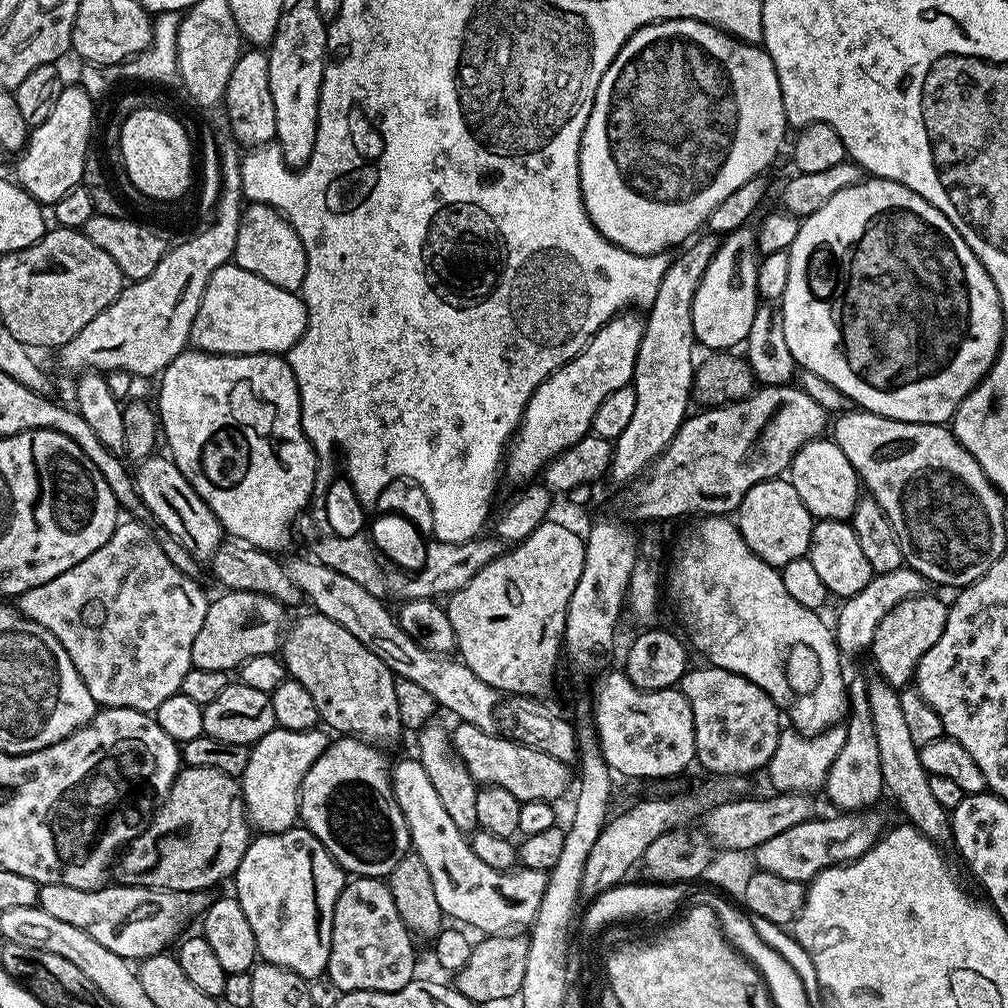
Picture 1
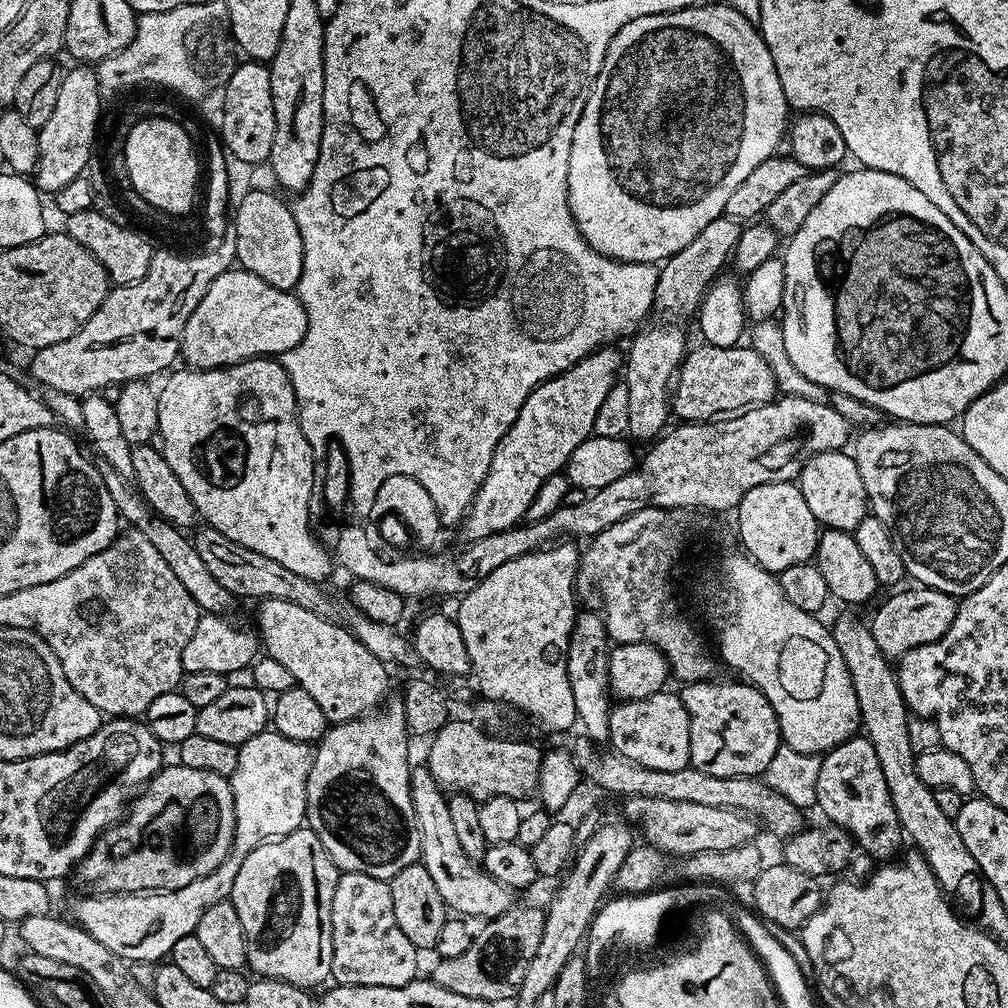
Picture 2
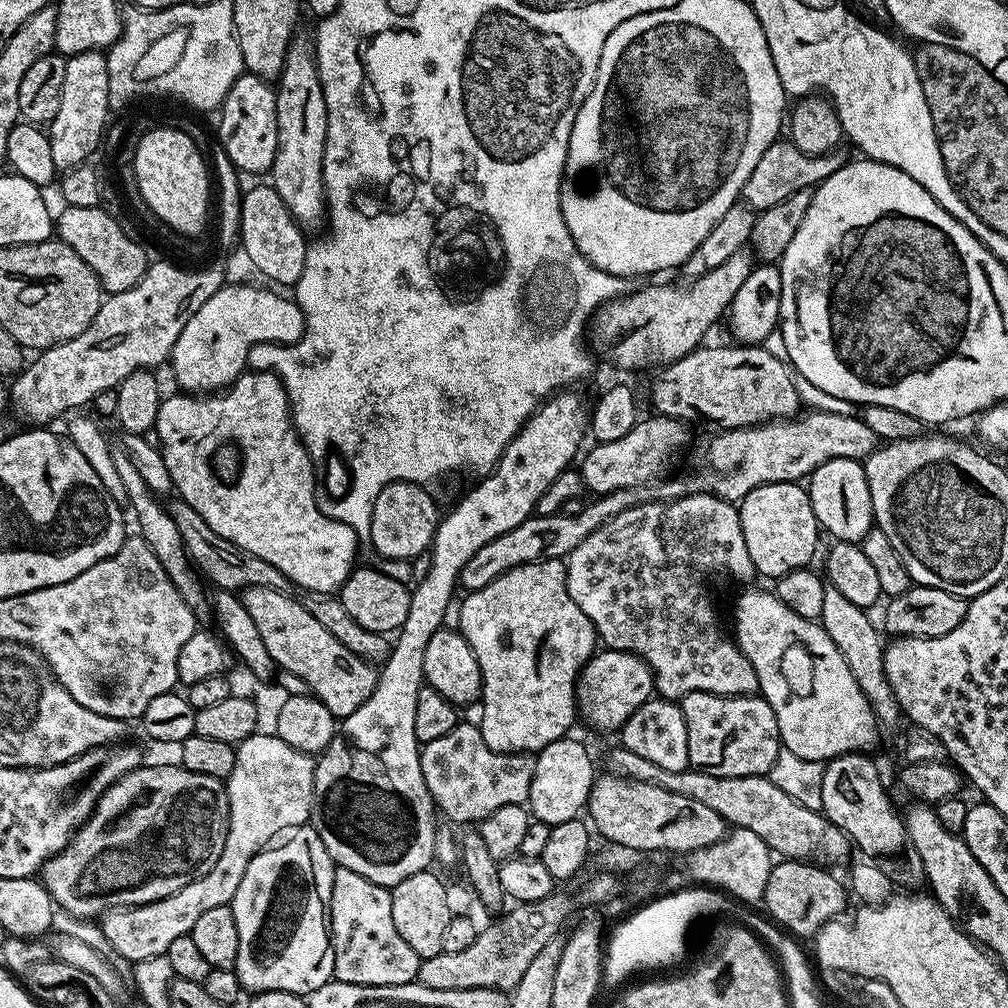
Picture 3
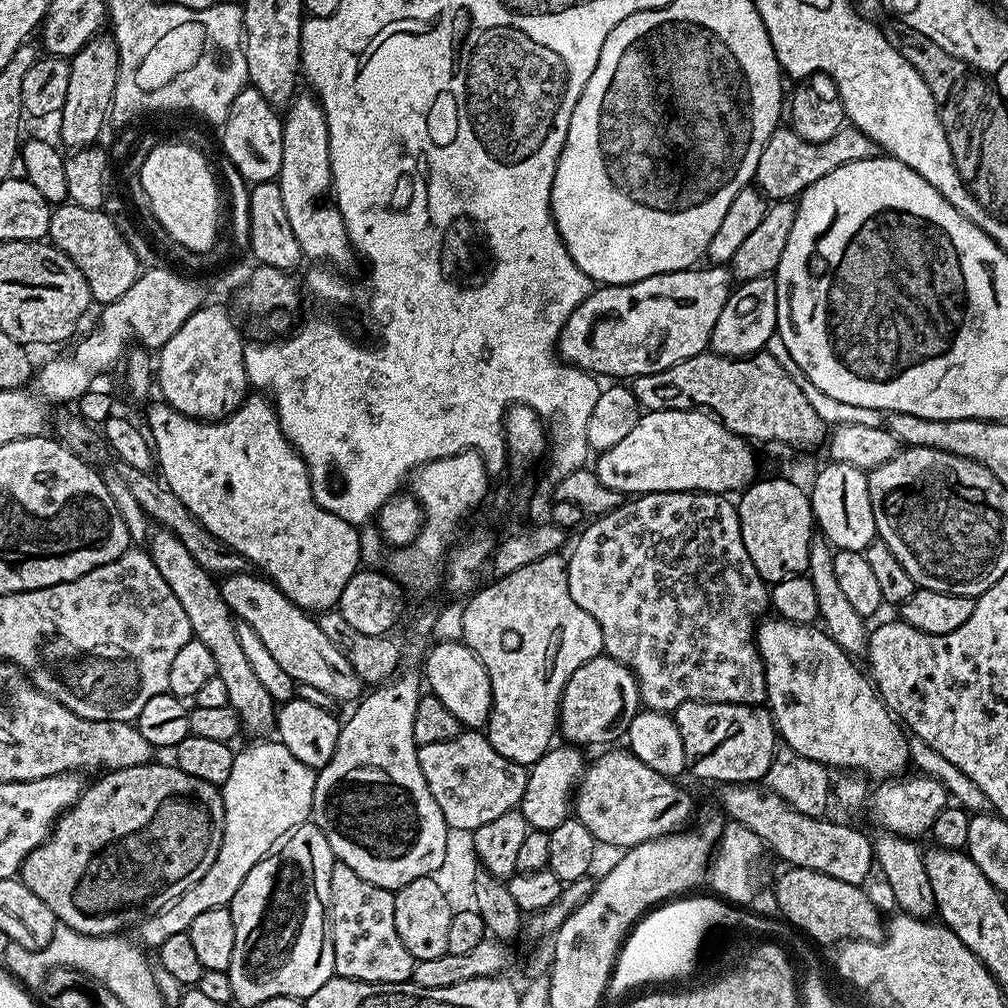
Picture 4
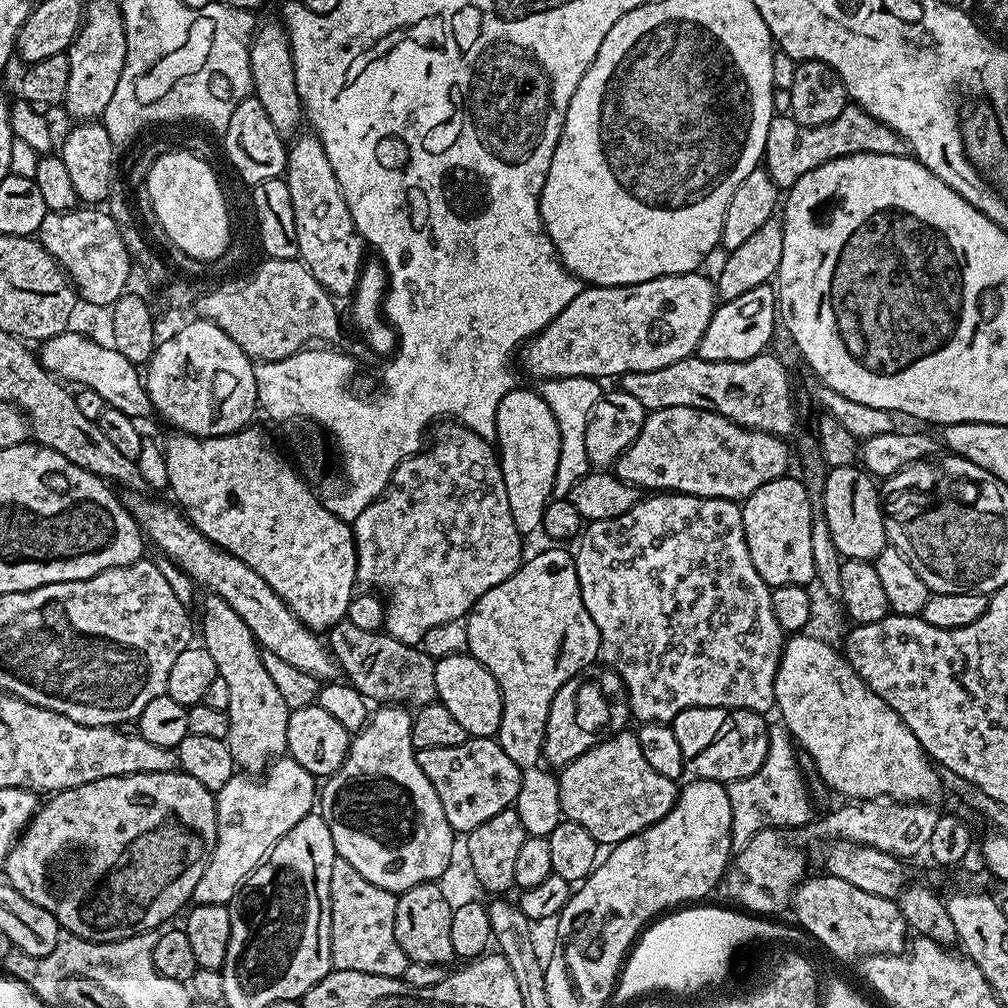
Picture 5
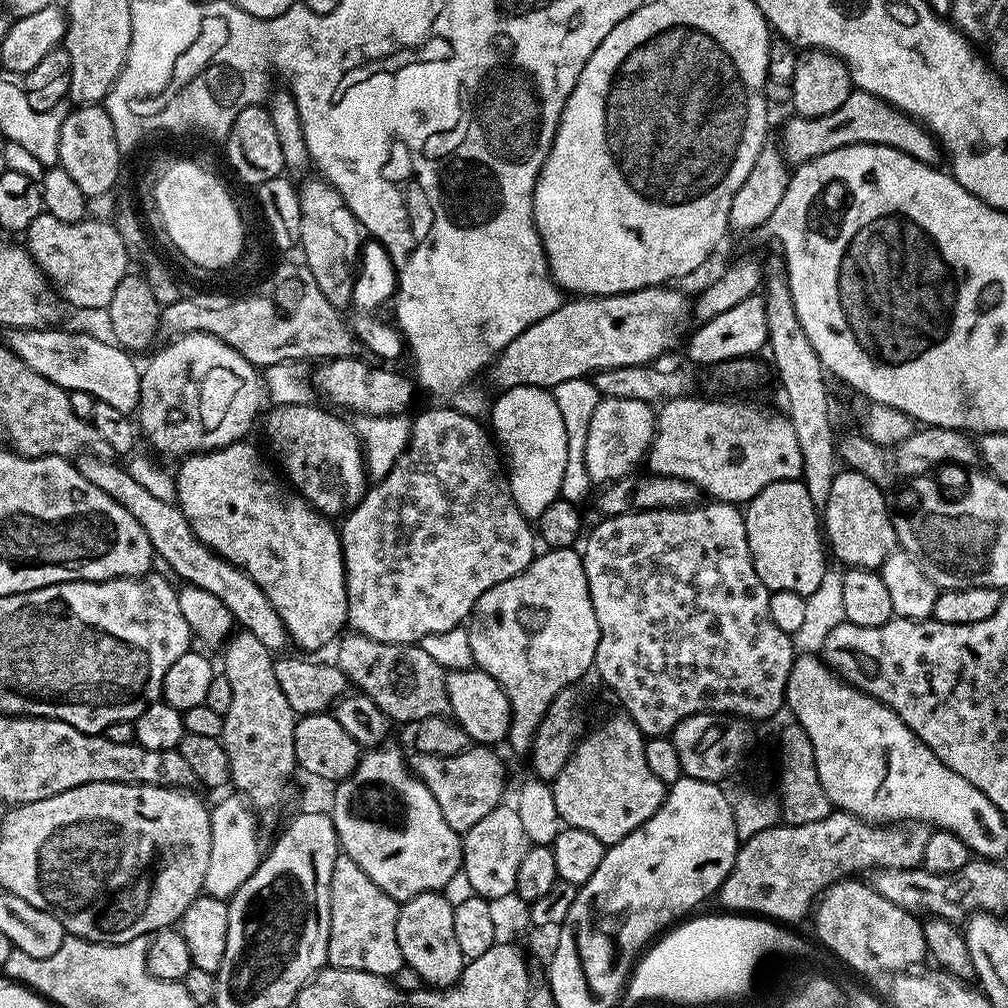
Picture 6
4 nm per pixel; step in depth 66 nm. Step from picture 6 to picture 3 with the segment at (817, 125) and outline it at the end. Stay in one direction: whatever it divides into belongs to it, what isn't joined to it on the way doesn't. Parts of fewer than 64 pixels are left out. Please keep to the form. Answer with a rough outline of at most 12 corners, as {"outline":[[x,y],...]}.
{"outline":[[776,139],[744,183],[759,214],[815,189],[846,163],[843,151],[802,154]]}

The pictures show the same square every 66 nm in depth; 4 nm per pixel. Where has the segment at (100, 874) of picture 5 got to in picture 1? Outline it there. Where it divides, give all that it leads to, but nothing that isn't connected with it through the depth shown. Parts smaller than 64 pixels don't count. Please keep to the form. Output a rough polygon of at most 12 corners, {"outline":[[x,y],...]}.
{"outline":[[181,767],[115,865],[170,892],[235,877],[250,843],[235,776]]}

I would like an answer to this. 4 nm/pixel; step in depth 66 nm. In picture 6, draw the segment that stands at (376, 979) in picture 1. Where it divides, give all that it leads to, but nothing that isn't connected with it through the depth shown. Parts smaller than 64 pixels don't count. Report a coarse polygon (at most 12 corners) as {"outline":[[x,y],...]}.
{"outline":[[340,854],[328,964],[392,978],[400,904]]}

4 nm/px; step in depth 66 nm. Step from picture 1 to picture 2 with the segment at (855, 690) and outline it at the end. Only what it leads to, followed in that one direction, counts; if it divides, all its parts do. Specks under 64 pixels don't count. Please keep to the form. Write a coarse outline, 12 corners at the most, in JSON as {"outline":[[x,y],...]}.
{"outline":[[853,734],[819,757],[825,821],[876,862],[906,844],[877,751]]}

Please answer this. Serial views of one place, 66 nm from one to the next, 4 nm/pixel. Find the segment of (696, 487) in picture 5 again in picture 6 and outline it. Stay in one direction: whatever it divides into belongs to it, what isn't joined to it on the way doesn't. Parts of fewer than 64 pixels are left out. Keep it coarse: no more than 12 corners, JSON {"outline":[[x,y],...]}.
{"outline":[[679,396],[647,471],[747,505],[804,475],[787,415]]}

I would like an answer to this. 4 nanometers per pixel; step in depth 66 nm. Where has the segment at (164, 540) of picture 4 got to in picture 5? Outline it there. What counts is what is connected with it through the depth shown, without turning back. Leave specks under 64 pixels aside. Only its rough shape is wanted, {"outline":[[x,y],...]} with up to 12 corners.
{"outline":[[205,595],[202,647],[230,689],[228,749],[260,774],[290,709],[250,626]]}

